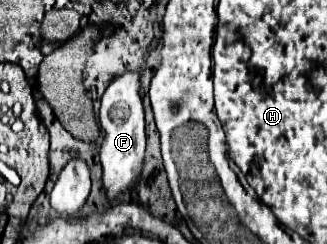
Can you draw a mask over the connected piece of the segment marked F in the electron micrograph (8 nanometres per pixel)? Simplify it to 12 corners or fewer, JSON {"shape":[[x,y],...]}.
{"shape":[[141,71],[101,97],[101,165],[107,197],[141,175],[145,115]]}

